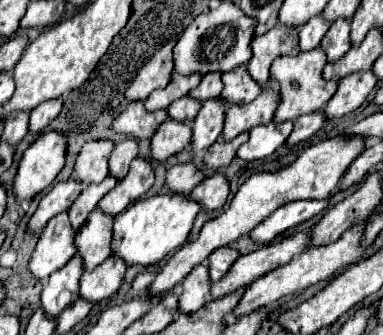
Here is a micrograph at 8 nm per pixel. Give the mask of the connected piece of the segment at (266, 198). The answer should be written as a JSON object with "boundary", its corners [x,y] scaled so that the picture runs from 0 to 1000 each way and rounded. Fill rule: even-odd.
{"boundary":[[[877,406],[862,418],[846,418],[825,436],[809,436],[804,448],[794,448],[768,490],[757,490],[742,507],[726,513],[689,513],[689,519],[658,519],[616,573],[616,585],[606,591],[601,615],[580,633],[564,639],[548,663],[533,669],[533,681],[522,687],[517,710],[501,728],[480,728],[480,740],[470,740],[423,800],[423,812],[407,824],[407,836],[397,842],[392,866],[397,878],[433,878],[444,872],[465,842],[480,836],[480,824],[512,794],[527,788],[543,758],[554,758],[559,746],[595,734],[601,722],[621,716],[632,699],[648,699],[658,681],[668,681],[668,669],[679,669],[679,657],[689,657],[695,645],[705,645],[721,621],[768,603],[768,597],[815,597],[815,591],[856,591],[888,549],[888,537],[898,531],[909,496],[940,466],[940,454],[950,454],[956,442],[956,418],[945,406]]]}

